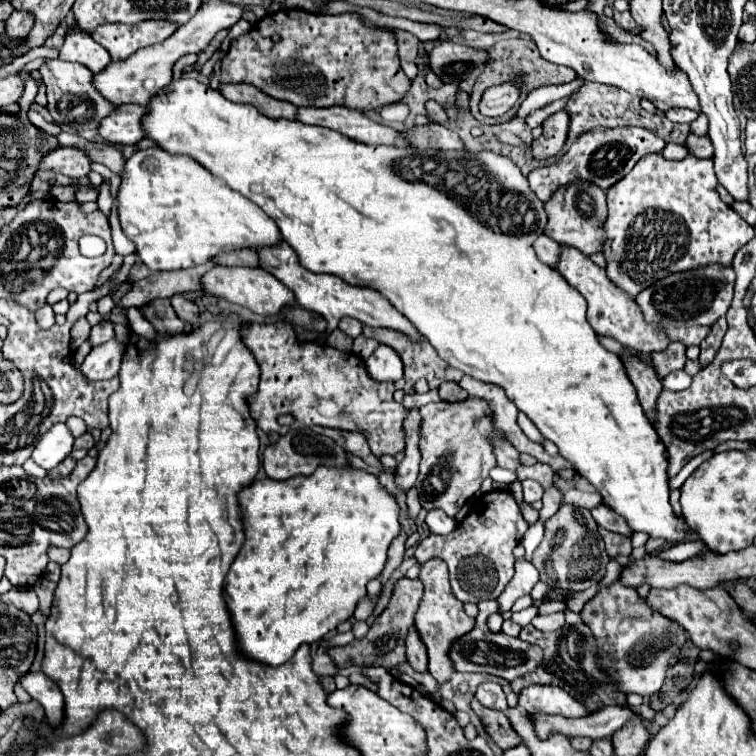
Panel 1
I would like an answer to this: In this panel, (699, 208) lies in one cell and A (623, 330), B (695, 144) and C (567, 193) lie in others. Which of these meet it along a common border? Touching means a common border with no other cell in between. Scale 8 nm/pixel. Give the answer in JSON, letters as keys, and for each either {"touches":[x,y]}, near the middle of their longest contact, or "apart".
{"A":{"touches":[617,285]},"B":{"touches":[699,157]},"C":{"touches":[605,222]}}

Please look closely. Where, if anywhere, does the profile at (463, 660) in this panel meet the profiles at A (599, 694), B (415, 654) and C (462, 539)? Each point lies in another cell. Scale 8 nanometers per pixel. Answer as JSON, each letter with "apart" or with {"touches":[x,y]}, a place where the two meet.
{"A":{"touches":[535,668]},"B":"apart","C":{"touches":[486,599]}}

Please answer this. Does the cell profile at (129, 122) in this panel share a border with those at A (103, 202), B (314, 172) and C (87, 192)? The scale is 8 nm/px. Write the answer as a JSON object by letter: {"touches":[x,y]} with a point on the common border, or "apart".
{"A":"apart","B":{"touches":[141,121]},"C":"apart"}

